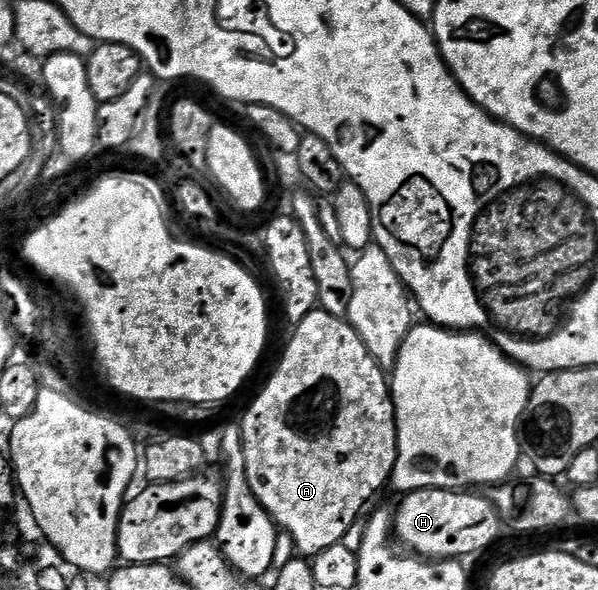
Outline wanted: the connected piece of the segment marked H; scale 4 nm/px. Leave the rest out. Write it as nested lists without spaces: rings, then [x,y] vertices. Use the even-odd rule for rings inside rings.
[[[419,489],[406,494],[393,513],[393,533],[404,550],[424,559],[467,559],[470,553],[487,549],[499,537],[501,514],[486,496],[478,497],[475,491],[456,491],[454,489]]]

